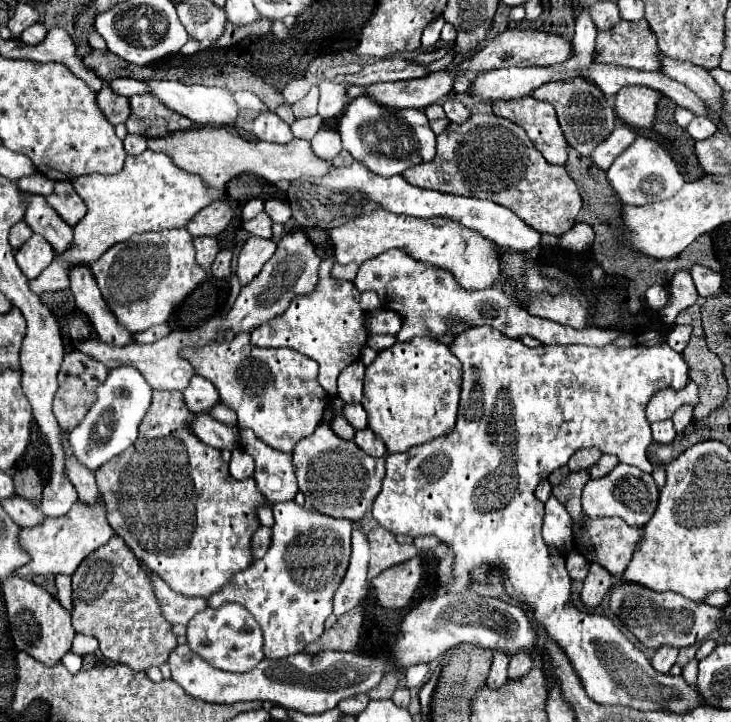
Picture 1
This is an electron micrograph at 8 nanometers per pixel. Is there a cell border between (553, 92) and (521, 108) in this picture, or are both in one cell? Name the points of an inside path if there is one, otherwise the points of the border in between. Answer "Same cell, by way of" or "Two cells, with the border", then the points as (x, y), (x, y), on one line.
Two cells, with the border (531, 94), (535, 99), (546, 101), (553, 105), (568, 146)

